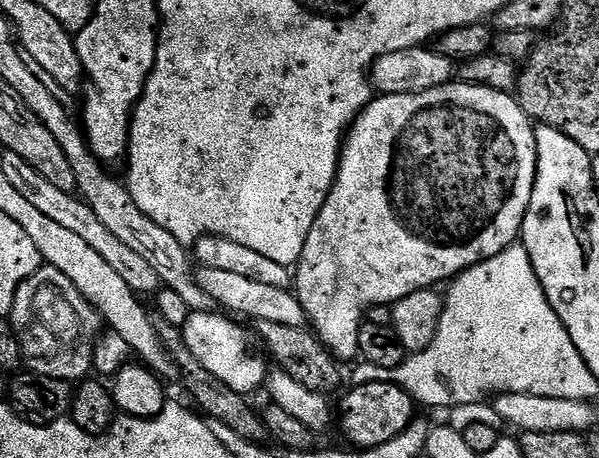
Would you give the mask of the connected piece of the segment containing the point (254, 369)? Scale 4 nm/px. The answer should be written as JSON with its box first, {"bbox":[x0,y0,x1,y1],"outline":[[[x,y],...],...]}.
{"bbox":[183,310,267,396],"outline":[[[195,310],[185,322],[183,337],[191,356],[195,356],[195,360],[199,360],[199,364],[203,364],[211,376],[219,376],[227,388],[249,396],[252,395],[252,390],[257,390],[260,386],[262,389],[266,385],[267,370],[265,374],[265,362],[253,351],[253,342],[240,324],[242,325],[240,321],[221,312]]]}

